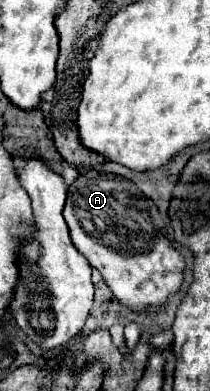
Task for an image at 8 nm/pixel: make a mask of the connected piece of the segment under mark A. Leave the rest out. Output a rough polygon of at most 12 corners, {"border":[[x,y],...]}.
{"border":[[91,168],[63,216],[129,310],[179,290],[185,262],[133,182]]}

